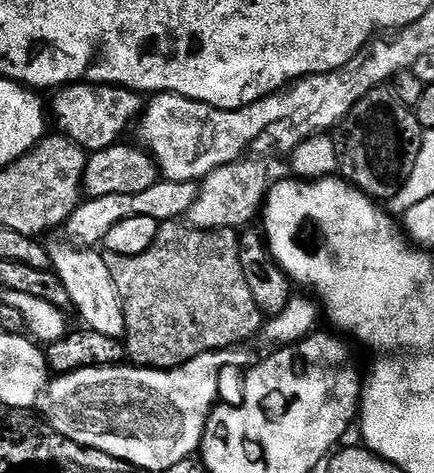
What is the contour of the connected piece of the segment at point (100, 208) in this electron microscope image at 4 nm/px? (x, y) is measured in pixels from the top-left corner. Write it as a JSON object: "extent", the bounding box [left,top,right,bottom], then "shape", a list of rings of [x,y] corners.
{"extent":[65,181,200,249],"shape":[[[161,181],[157,185],[153,185],[153,189],[145,189],[145,193],[133,193],[132,195],[114,195],[113,197],[99,197],[97,199],[87,199],[80,202],[75,208],[65,224],[66,238],[70,240],[76,247],[86,247],[95,249],[100,246],[105,237],[105,233],[109,233],[109,229],[113,229],[113,225],[117,225],[117,221],[125,221],[125,217],[153,217],[160,221],[179,221],[186,216],[187,210],[191,208],[191,202],[199,196],[200,184],[194,183],[168,183]]]}

